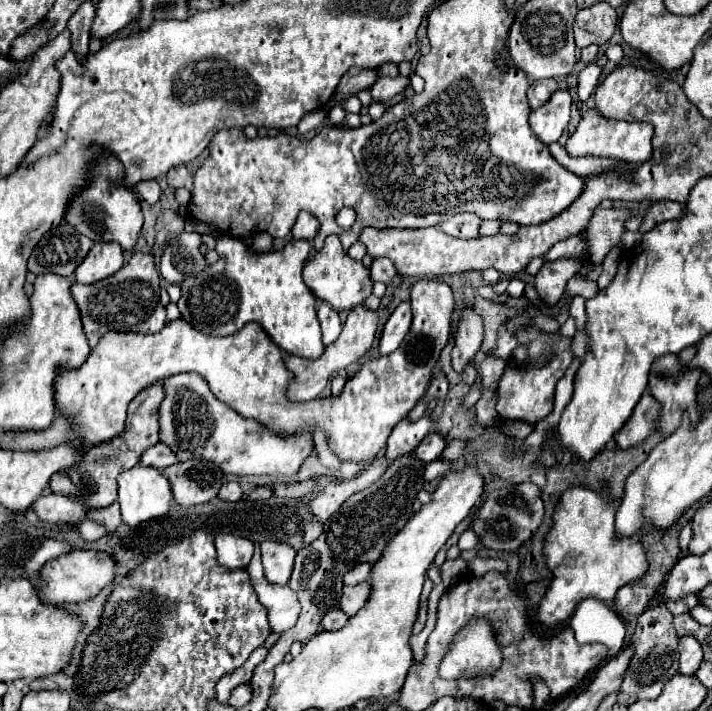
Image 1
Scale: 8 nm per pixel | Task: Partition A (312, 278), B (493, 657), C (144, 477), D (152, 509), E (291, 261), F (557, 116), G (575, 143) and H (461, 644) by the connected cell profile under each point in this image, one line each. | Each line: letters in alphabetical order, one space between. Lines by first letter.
A
B H
C D
E
F
G

